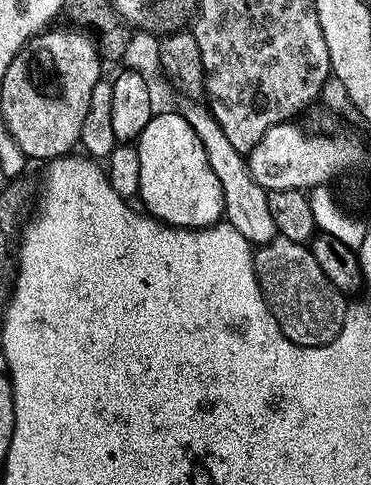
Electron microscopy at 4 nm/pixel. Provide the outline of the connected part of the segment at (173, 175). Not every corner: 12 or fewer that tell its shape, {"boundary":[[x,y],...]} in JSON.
{"boundary":[[155,112],[136,144],[138,197],[176,229],[223,220],[204,143]]}

